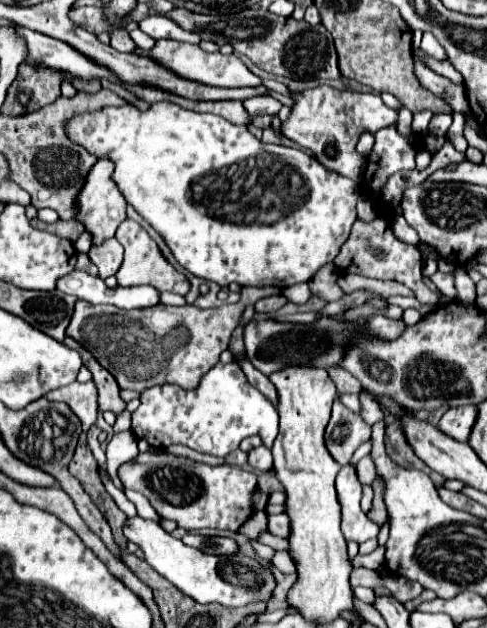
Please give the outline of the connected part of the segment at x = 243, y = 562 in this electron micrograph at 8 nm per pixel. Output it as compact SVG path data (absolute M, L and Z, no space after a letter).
M141 517L127 519L123 533L129 541L137 543L145 551L147 563L165 579L169 579L181 593L189 595L199 603L221 603L229 609L245 607L249 603L273 599L277 581L271 569L259 565L253 557L243 553L237 555L207 555L195 547L185 545L181 539L175 539L171 533L163 531L159 523L145 521Z

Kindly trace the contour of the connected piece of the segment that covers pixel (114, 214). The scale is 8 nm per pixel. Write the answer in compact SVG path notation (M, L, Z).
M107 157L97 159L97 163L93 165L93 169L87 175L85 187L79 193L79 215L77 219L85 223L85 229L93 233L93 243L101 243L107 237L113 237L119 223L123 223L127 219L127 201L121 195L121 191L117 189L117 183L113 181L113 161L109 161Z

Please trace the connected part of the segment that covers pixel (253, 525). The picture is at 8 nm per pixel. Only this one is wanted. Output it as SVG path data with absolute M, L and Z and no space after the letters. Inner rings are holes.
M263 511L253 513L253 517L241 527L241 533L245 533L245 535L259 535L261 529L267 529L267 515Z

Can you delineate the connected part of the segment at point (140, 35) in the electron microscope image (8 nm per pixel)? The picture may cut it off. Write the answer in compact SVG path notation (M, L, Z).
M139 29L131 31L131 37L133 37L133 41L137 43L137 47L139 47L139 49L153 49L153 45L155 45L155 39L153 39L153 37L149 37L147 33L139 31Z

